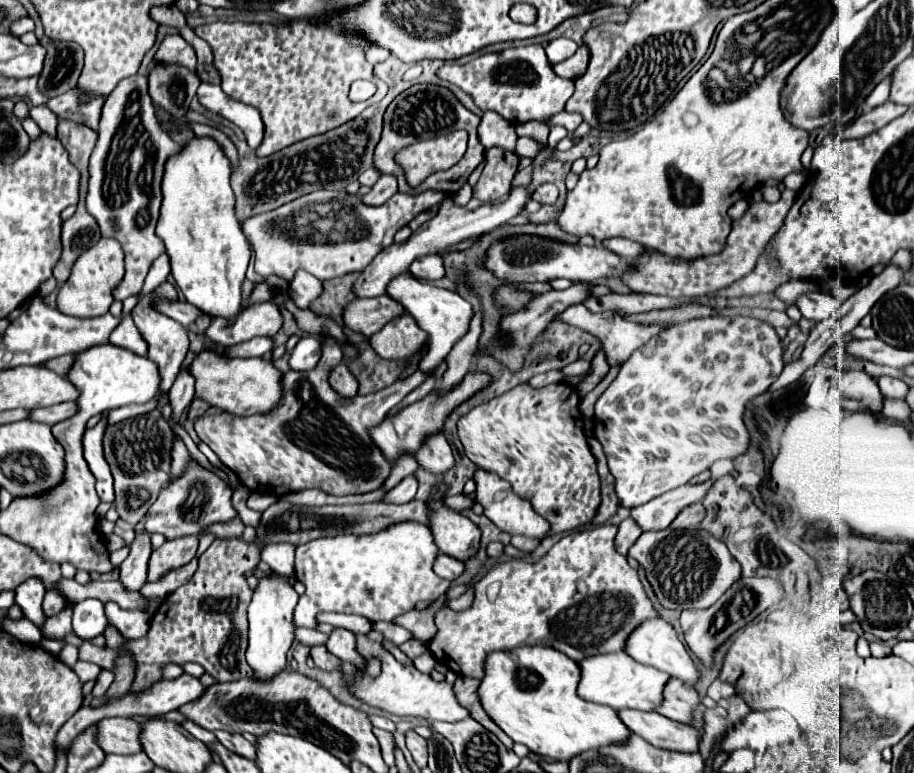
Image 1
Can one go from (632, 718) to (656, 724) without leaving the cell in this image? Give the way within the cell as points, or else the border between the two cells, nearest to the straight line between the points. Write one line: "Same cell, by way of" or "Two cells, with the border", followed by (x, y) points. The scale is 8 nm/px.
Same cell, by way of (653, 730)

